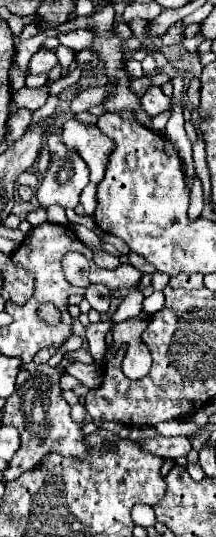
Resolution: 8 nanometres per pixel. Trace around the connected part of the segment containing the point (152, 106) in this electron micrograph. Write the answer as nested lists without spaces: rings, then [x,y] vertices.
[[[151,86],[151,88],[143,94],[141,104],[143,104],[143,108],[147,110],[147,114],[157,116],[157,114],[165,112],[165,110],[169,108],[169,104],[171,104],[171,102],[169,102],[169,98],[161,92],[161,88],[159,88],[159,86]]]

